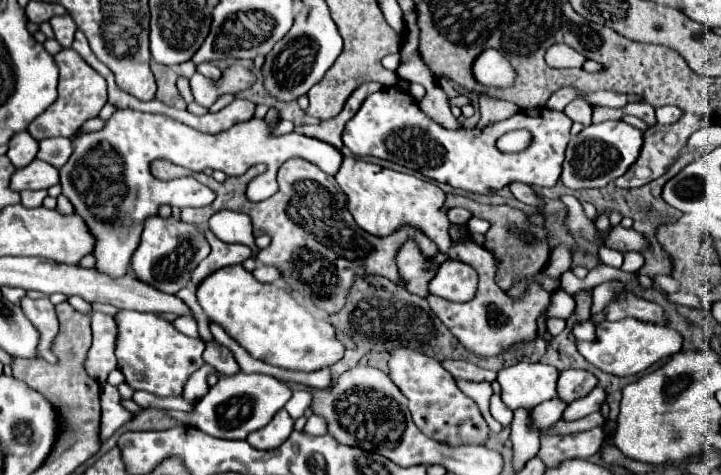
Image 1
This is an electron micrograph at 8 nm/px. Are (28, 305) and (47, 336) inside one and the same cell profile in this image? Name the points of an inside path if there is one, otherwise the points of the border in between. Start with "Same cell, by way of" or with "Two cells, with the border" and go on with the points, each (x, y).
Same cell, by way of (38, 321)

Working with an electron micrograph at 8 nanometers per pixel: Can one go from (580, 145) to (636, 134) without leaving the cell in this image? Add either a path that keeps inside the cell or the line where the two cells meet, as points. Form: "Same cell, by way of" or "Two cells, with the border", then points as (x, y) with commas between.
Same cell, by way of (588, 141), (605, 134)

